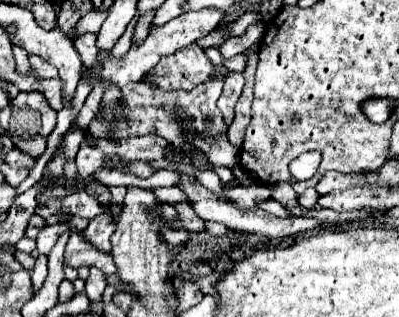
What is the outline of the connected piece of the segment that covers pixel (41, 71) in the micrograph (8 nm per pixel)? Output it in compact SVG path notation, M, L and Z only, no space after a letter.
M29 55L29 63L31 63L31 69L43 79L58 77L57 69L39 56Z

